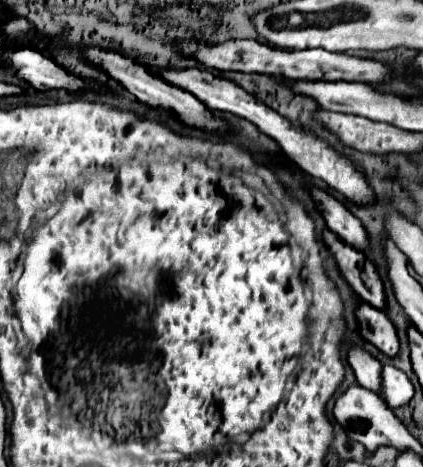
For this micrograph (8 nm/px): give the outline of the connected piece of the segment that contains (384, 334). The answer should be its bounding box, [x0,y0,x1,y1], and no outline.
[355,302,399,356]

